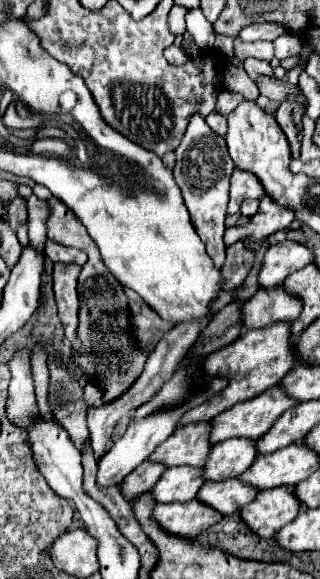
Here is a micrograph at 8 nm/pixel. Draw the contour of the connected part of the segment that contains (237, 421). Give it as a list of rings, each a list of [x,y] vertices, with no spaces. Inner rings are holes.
[[[273,386],[269,388],[267,392],[255,396],[253,400],[247,400],[247,402],[241,402],[241,404],[235,404],[233,408],[221,412],[221,416],[215,416],[213,418],[213,430],[211,430],[211,442],[217,444],[217,442],[223,442],[223,440],[229,440],[229,438],[261,438],[265,432],[269,432],[269,428],[273,426],[273,422],[289,408],[301,404],[299,400],[293,400],[281,386]]]

